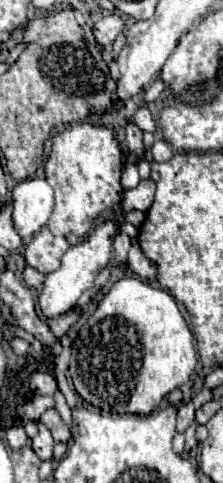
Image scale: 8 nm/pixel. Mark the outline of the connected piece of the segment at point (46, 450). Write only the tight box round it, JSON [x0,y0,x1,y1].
[32,424,54,460]

